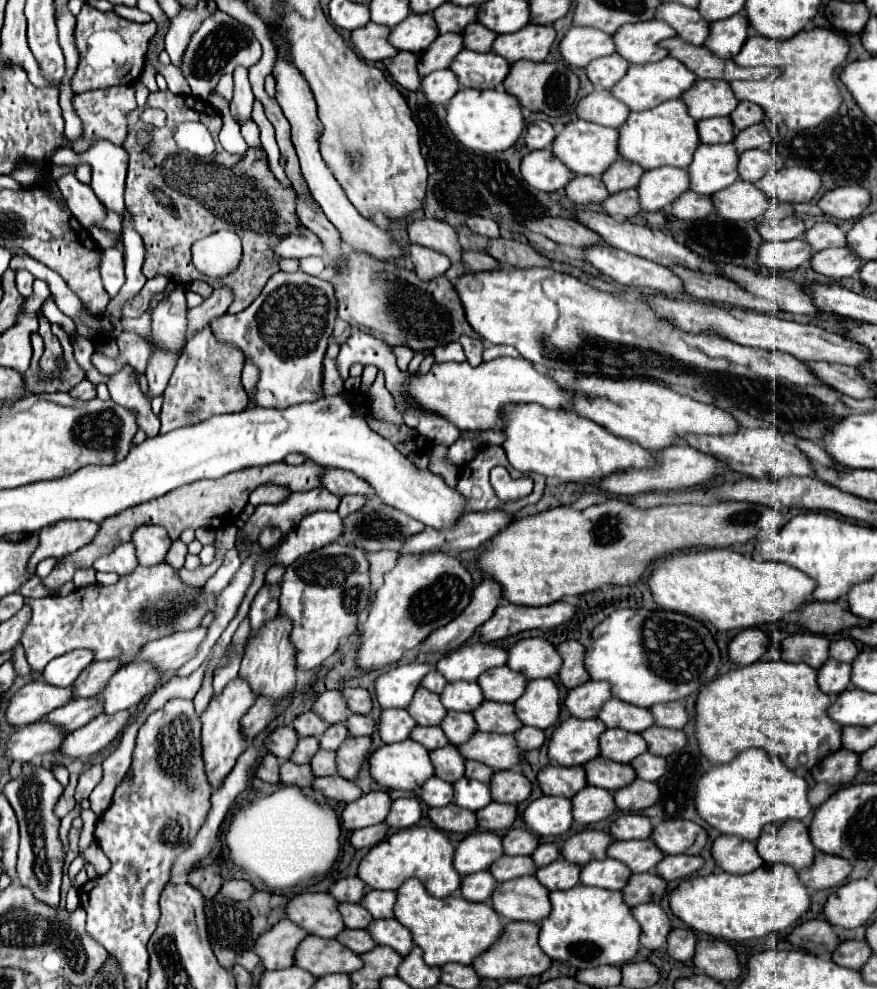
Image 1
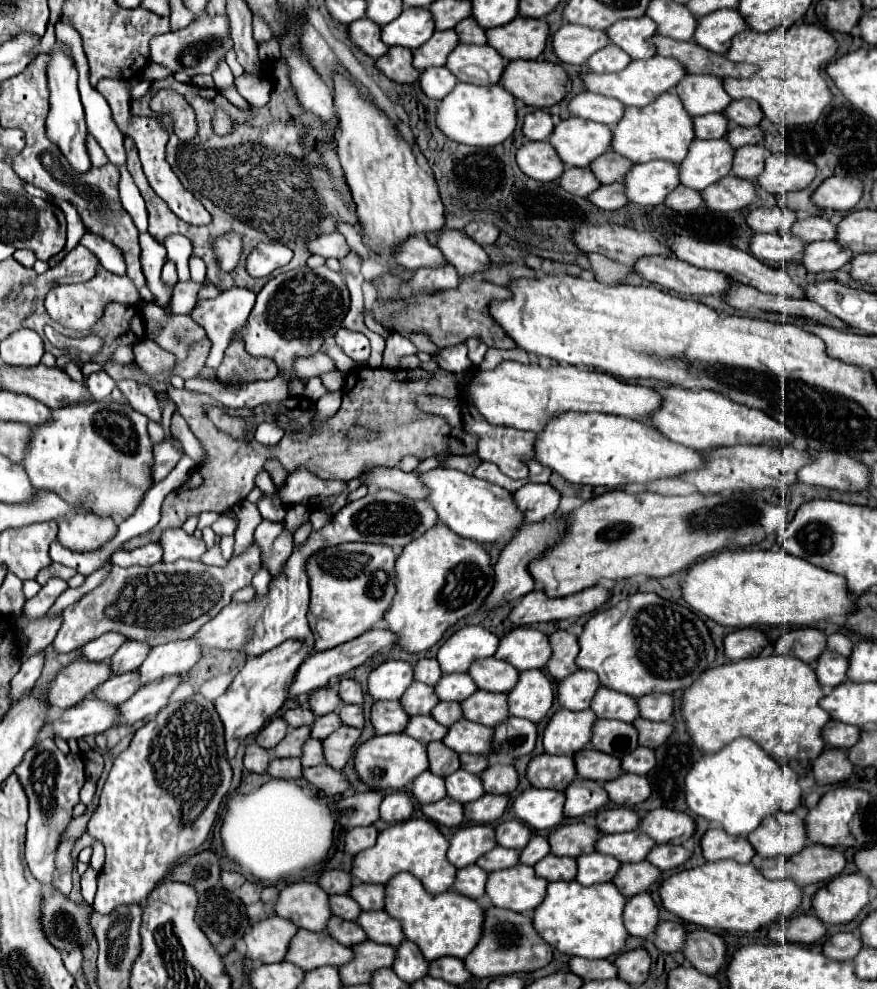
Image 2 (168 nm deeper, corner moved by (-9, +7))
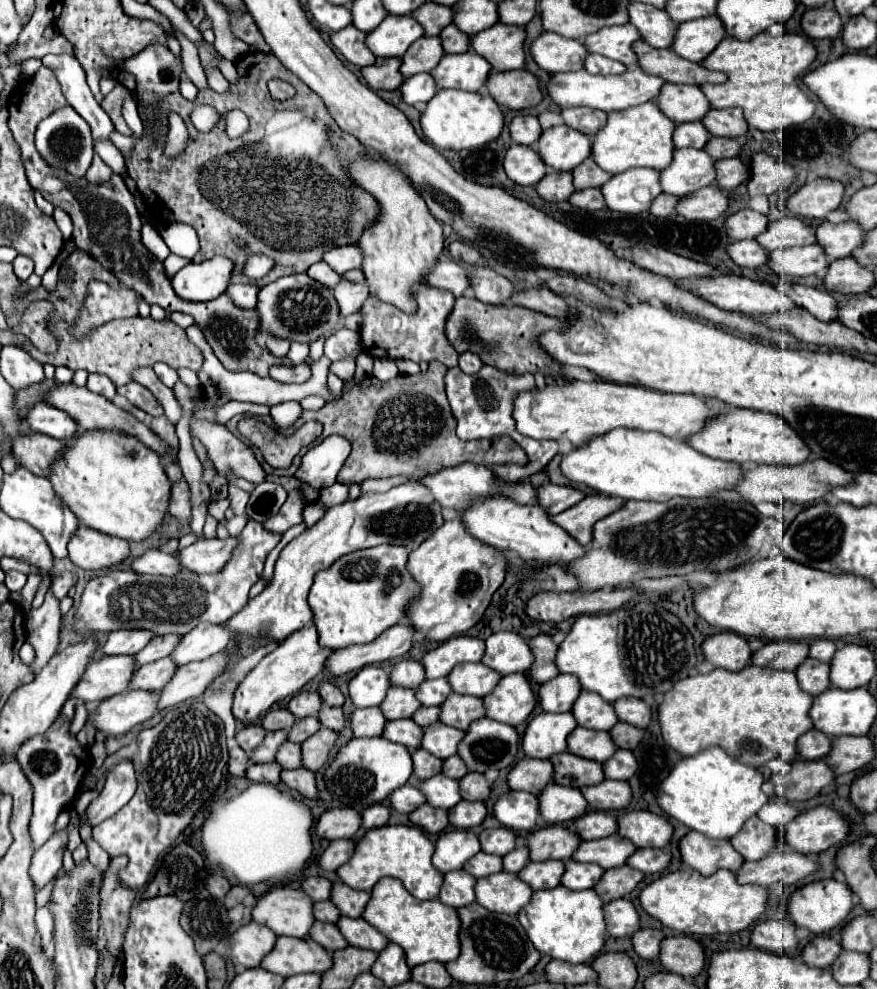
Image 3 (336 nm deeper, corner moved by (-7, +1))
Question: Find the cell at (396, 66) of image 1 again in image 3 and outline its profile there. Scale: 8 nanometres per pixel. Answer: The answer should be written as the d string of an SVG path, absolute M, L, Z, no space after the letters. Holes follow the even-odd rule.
M377 59L373 65L361 69L361 75L365 77L371 89L393 91L393 89L399 89L403 83L399 65L401 65L401 59Z

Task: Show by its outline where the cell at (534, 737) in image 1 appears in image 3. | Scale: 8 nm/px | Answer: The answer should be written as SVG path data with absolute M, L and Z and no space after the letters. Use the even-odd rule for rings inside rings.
M481 717L469 725L463 739L457 745L457 755L465 761L467 771L479 771L485 773L487 769L505 769L511 767L515 761L515 755L519 751L519 735L511 725L493 721L489 717Z

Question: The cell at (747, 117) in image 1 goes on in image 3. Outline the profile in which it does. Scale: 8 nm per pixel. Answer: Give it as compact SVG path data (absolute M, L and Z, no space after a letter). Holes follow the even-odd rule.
M711 109L705 119L701 119L703 127L713 137L745 137L749 125L745 123L741 109Z

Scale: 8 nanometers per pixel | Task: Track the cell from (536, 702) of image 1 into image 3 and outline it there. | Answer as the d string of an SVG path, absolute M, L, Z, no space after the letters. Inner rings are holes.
M523 673L503 675L497 687L483 697L485 717L517 727L535 707L535 695Z

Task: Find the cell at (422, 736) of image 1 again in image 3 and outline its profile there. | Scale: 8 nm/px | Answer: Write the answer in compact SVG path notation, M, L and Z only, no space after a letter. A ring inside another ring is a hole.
M397 719L397 721L389 721L385 723L385 731L383 737L405 745L405 747L419 747L421 741L421 727L417 723L413 723L413 719Z

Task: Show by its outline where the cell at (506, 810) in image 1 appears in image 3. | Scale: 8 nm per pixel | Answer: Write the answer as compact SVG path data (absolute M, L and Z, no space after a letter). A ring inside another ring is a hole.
M459 801L455 807L451 807L447 811L449 823L455 829L471 829L471 827L477 827L485 819L485 815L487 815L487 807L485 807L485 803L479 803L479 801L477 803Z

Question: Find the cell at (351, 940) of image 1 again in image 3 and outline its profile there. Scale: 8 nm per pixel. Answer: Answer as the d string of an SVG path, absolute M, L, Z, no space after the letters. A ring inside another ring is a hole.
M315 921L313 927L309 929L309 935L315 943L319 943L323 949L327 949L329 953L337 951L337 949L343 949L347 943L345 943L345 937L337 931L337 927L333 923L321 923L321 921Z

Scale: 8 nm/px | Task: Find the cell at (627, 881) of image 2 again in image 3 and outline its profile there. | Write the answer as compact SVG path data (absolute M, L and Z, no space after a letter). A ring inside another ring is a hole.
M621 865L617 869L607 869L605 875L599 879L599 883L595 885L595 891L605 903L609 903L613 899L627 897L641 879L643 879L641 871Z

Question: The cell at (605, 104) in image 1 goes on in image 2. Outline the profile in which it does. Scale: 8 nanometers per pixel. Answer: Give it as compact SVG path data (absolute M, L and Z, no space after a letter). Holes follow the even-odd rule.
M583 91L571 99L569 111L575 117L583 117L583 119L591 119L591 121L615 127L619 123L619 119L623 117L625 107L623 107L623 103L619 103L613 97Z

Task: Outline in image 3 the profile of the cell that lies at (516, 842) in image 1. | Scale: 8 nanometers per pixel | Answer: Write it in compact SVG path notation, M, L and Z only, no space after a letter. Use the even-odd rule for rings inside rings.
M505 827L483 829L483 833L479 835L479 841L481 841L481 851L493 853L499 857L507 855L515 847L515 835Z

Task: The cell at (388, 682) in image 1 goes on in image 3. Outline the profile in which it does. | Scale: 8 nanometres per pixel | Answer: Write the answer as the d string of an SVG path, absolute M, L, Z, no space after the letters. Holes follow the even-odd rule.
M369 665L349 681L349 697L355 707L373 707L385 699L389 687L389 675L381 667Z

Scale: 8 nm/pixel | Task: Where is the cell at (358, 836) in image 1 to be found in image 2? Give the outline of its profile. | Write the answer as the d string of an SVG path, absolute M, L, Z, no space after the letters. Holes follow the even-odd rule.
M367 825L367 827L355 827L351 831L347 831L345 837L345 851L349 855L357 855L363 849L369 849L375 845L379 835L379 829L375 825Z

